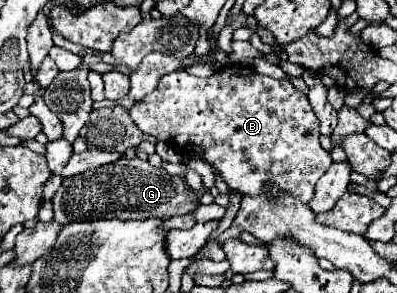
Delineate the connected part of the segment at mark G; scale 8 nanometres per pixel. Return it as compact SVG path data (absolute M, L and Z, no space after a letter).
M122 157L116 163L66 177L56 191L54 219L62 225L84 219L150 219L192 213L200 205L200 197L182 177L168 175L162 167L152 167L138 157Z

